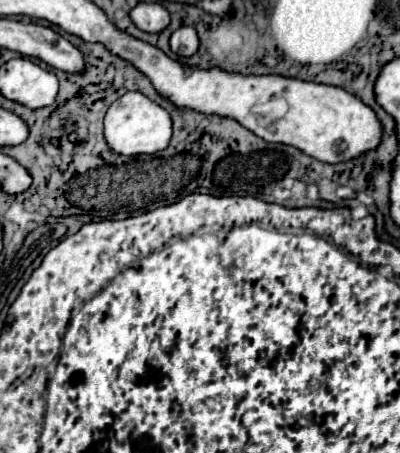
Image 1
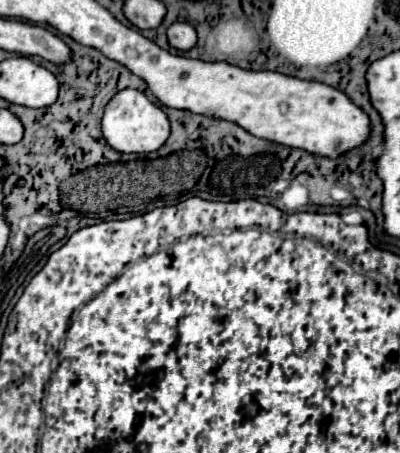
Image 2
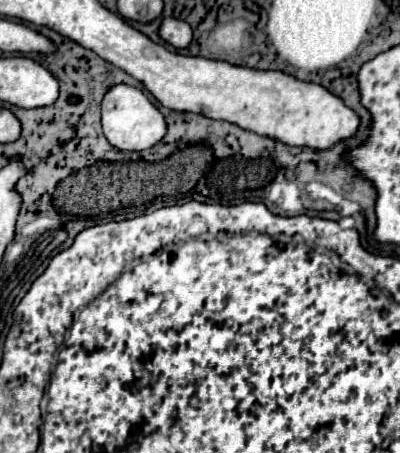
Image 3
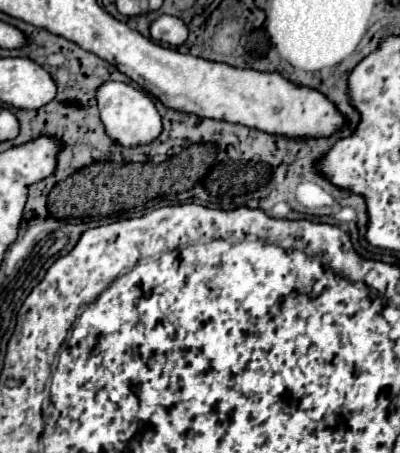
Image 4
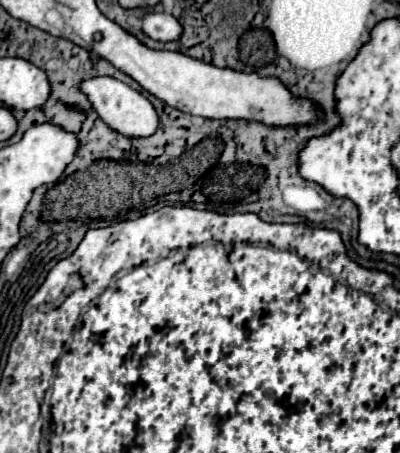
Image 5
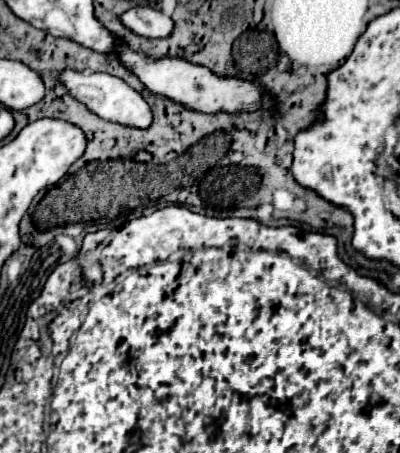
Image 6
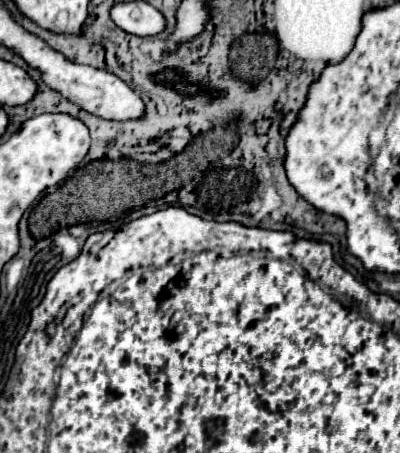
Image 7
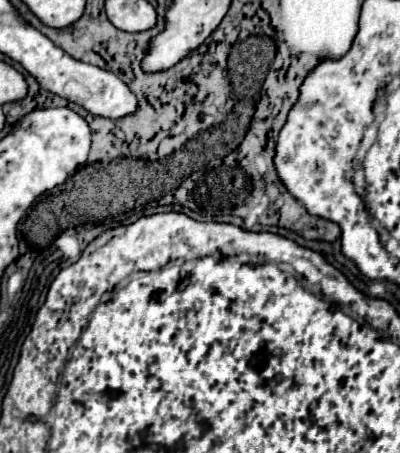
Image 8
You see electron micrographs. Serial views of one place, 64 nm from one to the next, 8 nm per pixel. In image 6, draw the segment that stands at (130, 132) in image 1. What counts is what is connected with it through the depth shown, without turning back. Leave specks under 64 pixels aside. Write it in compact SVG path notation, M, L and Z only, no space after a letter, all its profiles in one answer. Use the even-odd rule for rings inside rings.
M74 70L60 72L60 80L68 86L70 94L76 100L86 104L100 118L104 118L108 122L122 124L122 126L130 126L130 128L140 128L140 130L150 128L150 124L152 124L152 110L150 110L148 102L136 90L132 90L124 80L120 80L116 76L110 76L110 74L104 74L104 72L84 74L84 72L74 72Z

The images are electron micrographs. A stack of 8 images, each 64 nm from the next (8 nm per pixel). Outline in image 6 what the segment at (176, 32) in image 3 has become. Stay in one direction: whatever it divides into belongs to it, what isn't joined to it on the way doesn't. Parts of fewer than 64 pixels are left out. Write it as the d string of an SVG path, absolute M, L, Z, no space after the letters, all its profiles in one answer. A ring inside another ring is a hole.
M138 6L120 16L124 26L128 26L132 32L146 36L146 38L168 38L174 32L174 22L170 16L164 16L162 12L150 8L150 6Z

